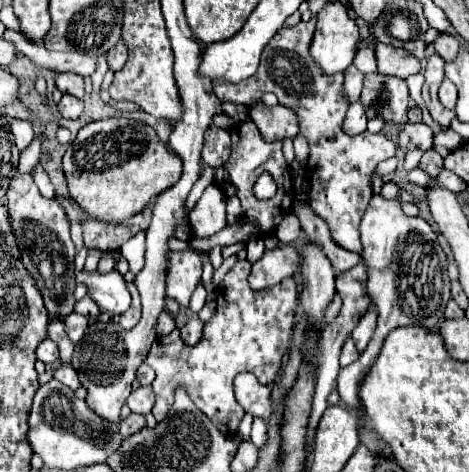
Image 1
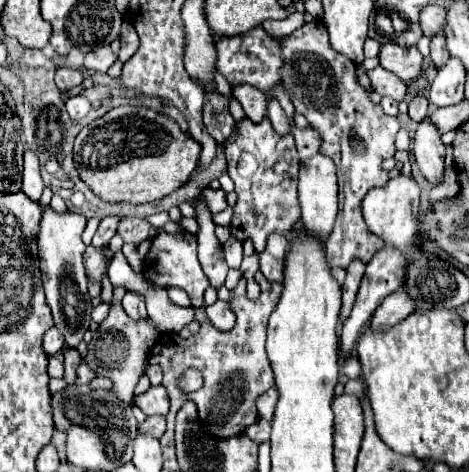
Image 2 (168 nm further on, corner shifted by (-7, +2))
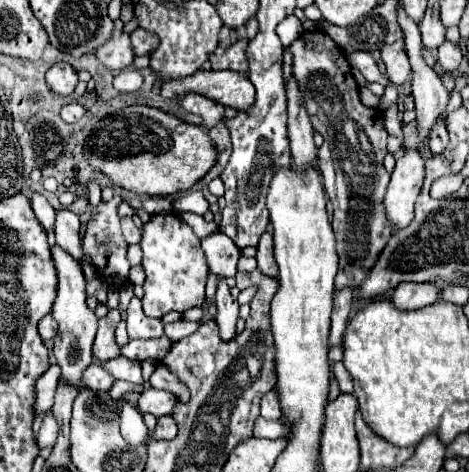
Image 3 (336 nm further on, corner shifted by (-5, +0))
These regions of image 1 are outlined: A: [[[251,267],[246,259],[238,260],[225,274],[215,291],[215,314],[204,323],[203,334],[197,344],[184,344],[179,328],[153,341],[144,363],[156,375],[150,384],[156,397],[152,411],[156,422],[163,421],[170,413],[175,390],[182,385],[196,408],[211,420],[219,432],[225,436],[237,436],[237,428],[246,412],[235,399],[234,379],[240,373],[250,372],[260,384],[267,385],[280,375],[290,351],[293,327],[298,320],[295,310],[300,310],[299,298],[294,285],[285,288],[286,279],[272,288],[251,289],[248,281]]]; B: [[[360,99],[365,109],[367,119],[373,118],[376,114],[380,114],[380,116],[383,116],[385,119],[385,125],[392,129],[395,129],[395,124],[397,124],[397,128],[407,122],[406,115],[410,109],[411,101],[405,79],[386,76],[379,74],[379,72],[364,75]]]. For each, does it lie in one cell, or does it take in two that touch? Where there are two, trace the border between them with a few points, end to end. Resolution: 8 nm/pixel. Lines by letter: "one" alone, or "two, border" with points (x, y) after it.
A: one
B: one

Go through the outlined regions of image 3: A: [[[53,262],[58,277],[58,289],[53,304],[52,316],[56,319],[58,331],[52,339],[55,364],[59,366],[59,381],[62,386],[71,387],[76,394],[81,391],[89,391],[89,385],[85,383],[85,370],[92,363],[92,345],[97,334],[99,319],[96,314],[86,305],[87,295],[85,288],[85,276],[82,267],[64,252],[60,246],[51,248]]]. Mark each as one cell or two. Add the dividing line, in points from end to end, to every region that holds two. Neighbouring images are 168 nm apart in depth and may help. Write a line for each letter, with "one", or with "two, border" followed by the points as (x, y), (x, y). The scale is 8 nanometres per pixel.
A: one

